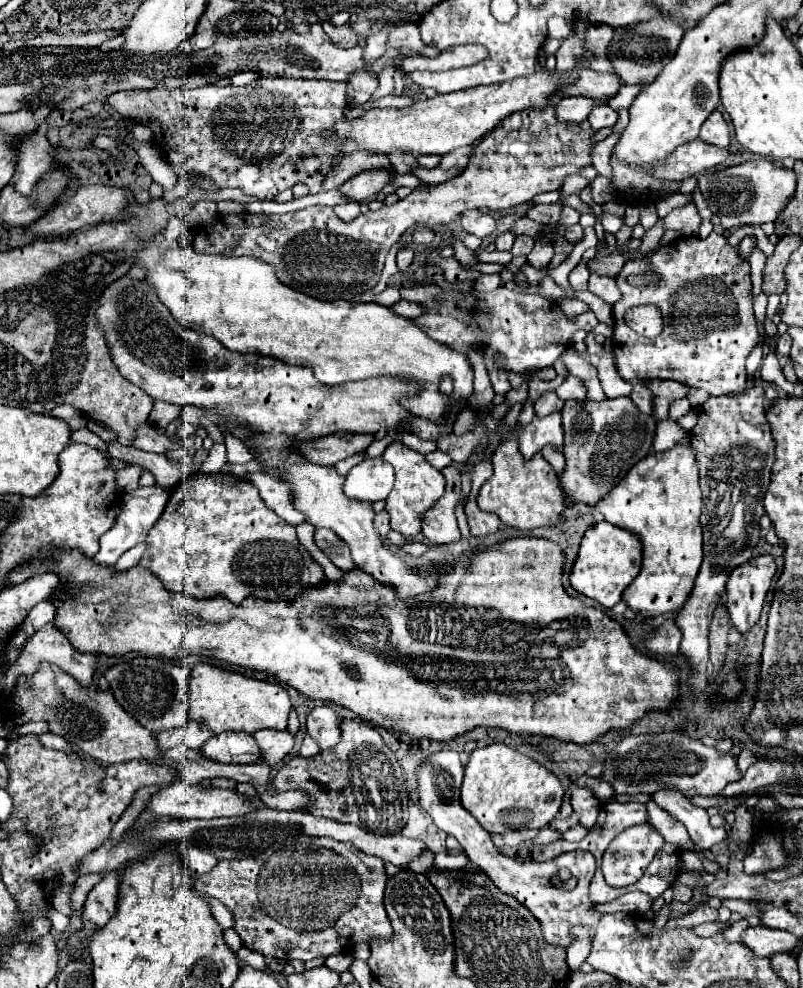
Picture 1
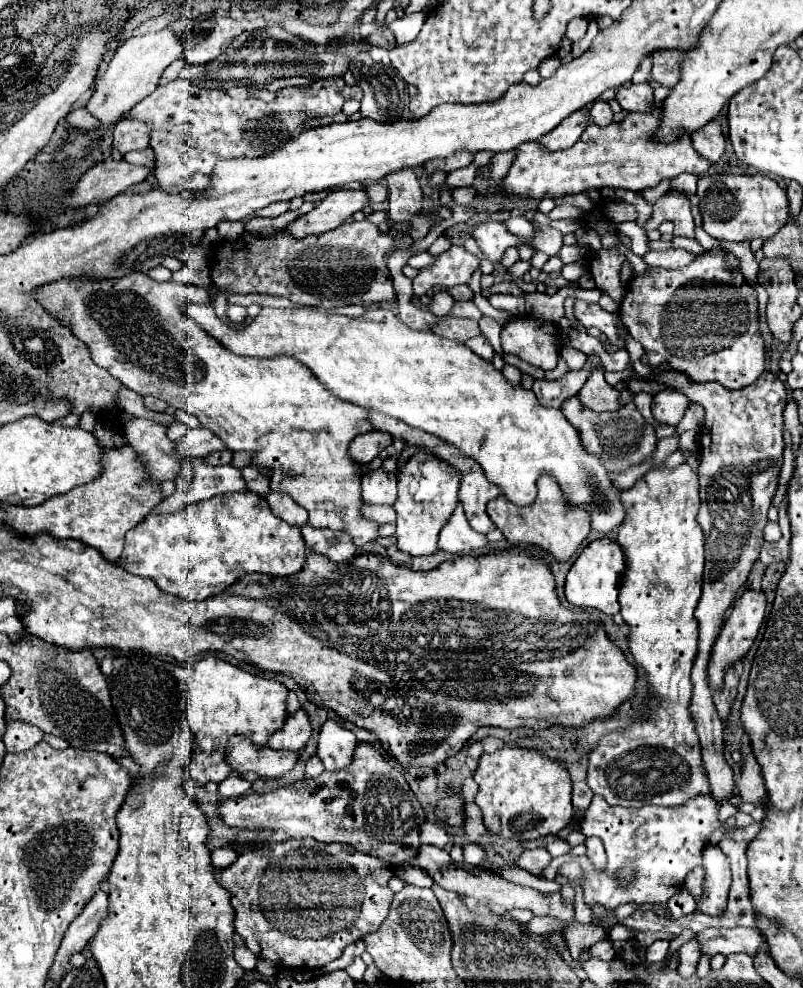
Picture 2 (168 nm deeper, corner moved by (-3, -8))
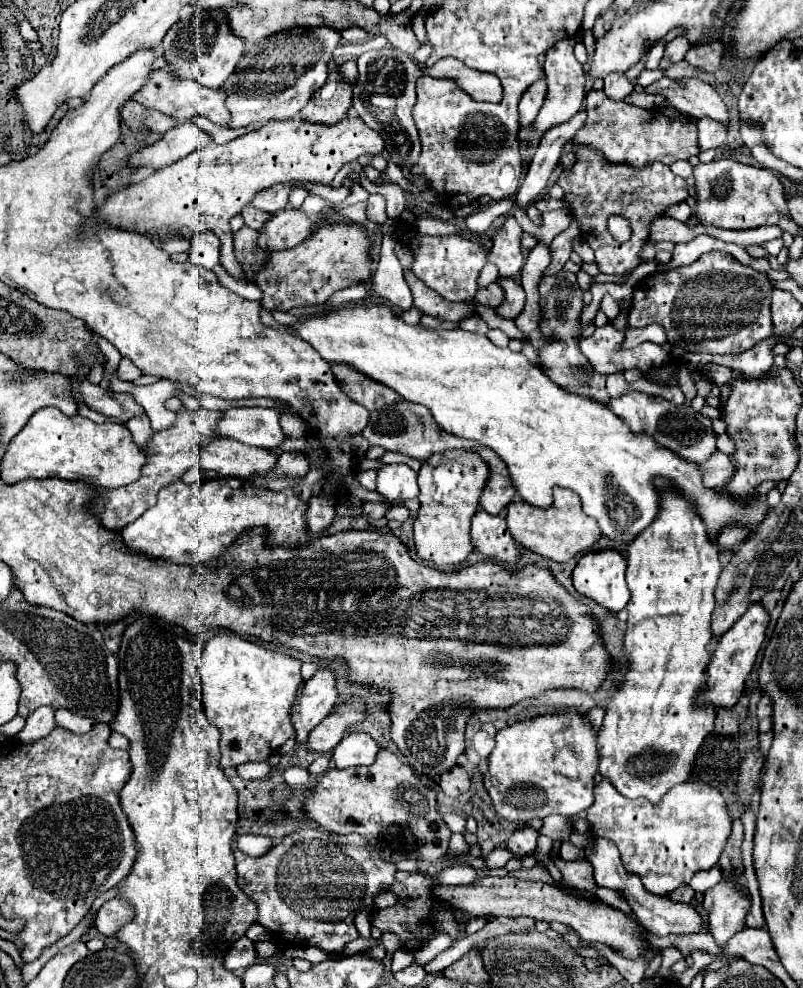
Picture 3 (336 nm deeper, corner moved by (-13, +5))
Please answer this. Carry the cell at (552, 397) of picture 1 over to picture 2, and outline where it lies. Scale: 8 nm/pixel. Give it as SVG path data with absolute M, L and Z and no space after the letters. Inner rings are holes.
M587 355L587 361L583 365L583 369L579 371L571 371L561 379L537 379L533 383L533 393L537 395L537 399L545 405L545 407L561 407L561 403L575 395L583 385L585 379L589 379L593 369L601 369L603 361L599 359L599 355Z

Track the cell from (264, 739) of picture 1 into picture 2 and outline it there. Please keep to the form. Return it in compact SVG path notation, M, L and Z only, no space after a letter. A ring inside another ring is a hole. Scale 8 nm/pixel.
M299 709L291 715L287 715L281 731L275 731L269 737L269 745L271 749L291 749L291 751L299 751L305 747L305 743L309 741L313 733L311 727L311 719L307 715L305 709Z

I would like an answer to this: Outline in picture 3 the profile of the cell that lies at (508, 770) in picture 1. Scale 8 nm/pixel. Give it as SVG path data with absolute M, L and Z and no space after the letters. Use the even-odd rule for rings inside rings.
M567 710L565 714L557 714L557 716L539 716L539 718L515 722L515 724L511 724L511 726L499 730L497 736L495 736L495 748L493 748L491 756L489 756L489 770L487 770L487 774L485 774L485 788L487 788L487 792L489 792L491 800L493 800L495 812L497 812L501 818L509 820L509 822L527 824L527 822L533 820L533 818L545 818L545 816L549 816L549 814L573 816L573 814L579 814L579 812L587 810L587 808L593 804L593 794L591 794L593 790L591 790L591 788L595 788L593 776L597 774L597 766L599 766L599 762L597 762L599 756L597 756L597 746L595 746L595 744L597 744L597 734L591 730L591 724L589 724L583 716L579 716L577 710Z

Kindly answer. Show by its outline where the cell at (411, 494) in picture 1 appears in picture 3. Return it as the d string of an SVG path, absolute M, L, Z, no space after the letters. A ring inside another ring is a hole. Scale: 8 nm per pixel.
M445 450L427 458L419 470L419 512L413 522L417 556L437 566L461 564L473 550L469 542L471 514L479 508L479 490L487 480L487 464L471 450Z

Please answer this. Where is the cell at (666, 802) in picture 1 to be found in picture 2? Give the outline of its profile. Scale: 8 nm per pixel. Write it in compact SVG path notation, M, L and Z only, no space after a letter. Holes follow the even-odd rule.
M707 845L703 851L703 869L705 869L705 891L697 899L697 909L709 917L719 917L725 913L731 871L729 859L719 851L719 845Z

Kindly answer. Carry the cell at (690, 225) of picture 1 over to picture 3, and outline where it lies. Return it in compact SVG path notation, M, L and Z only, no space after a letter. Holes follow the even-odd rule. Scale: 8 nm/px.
M575 150L575 164L573 170L567 174L559 176L559 184L565 190L565 200L569 202L569 211L571 215L581 220L581 232L583 238L587 240L587 244L593 248L595 252L595 262L599 266L599 270L603 274L615 274L621 276L629 270L633 270L635 266L639 266L639 250L645 242L645 226L651 218L665 214L667 206L677 204L677 202L685 202L689 198L689 186L681 176L675 176L669 166L659 166L659 162L653 162L651 166L645 166L643 170L635 170L633 166L607 166L607 162L603 162L603 158L599 158L599 154L595 154L593 150ZM609 216L621 216L625 220L629 220L631 224L631 238L627 242L617 242L609 228L607 228L607 220Z

